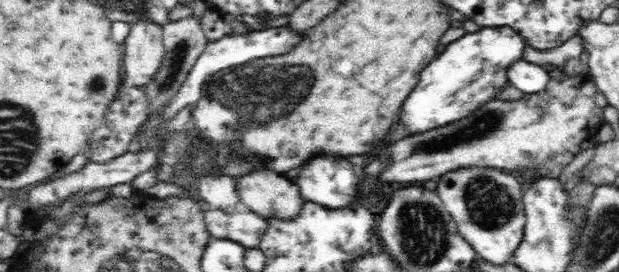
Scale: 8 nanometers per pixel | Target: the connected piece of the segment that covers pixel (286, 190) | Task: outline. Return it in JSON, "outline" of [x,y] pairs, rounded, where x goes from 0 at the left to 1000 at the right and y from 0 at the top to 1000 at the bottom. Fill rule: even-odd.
{"outline":[[[436,621],[407,625],[388,651],[381,651],[381,691],[388,721],[389,761],[394,772],[415,783],[425,801],[446,801],[457,813],[472,813],[486,790],[494,735],[486,721],[483,688],[460,643]]]}

